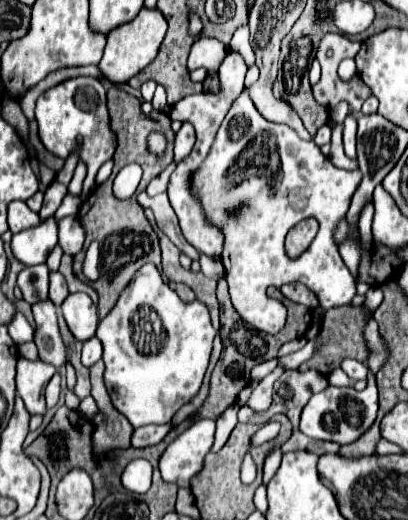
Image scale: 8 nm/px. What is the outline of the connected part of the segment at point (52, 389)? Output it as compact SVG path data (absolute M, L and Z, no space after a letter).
M55 374L55 378L47 384L47 388L45 388L45 398L47 398L47 408L53 408L55 404L57 404L57 400L59 400L59 382L61 382L61 378L59 378L59 374Z

